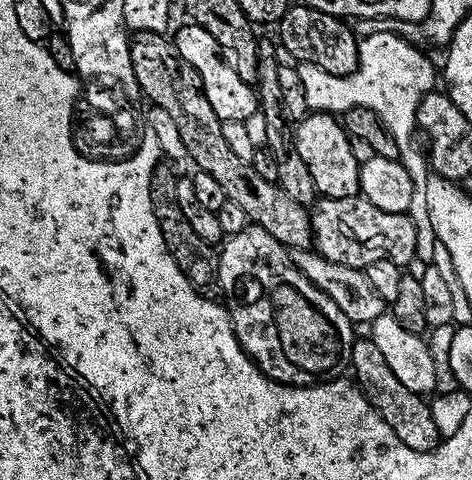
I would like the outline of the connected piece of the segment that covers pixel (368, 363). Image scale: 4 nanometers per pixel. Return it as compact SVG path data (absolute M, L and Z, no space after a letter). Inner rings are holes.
M357 338L353 341L353 349L349 355L352 379L371 402L371 406L375 406L375 410L383 418L383 422L387 422L387 426L391 426L391 430L395 430L395 434L399 438L399 442L403 442L403 446L411 446L411 450L420 452L433 451L441 443L443 437L435 426L435 420L429 409L430 401L420 392L407 390L407 386L403 386L403 382L399 382L399 378L395 378L391 366L387 366L383 353L379 351L379 346L375 346L375 342L371 338L364 339Z

